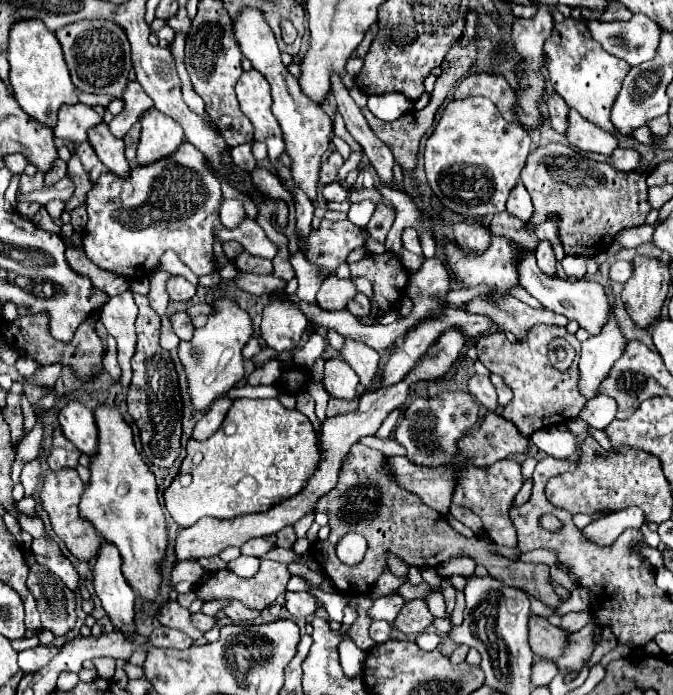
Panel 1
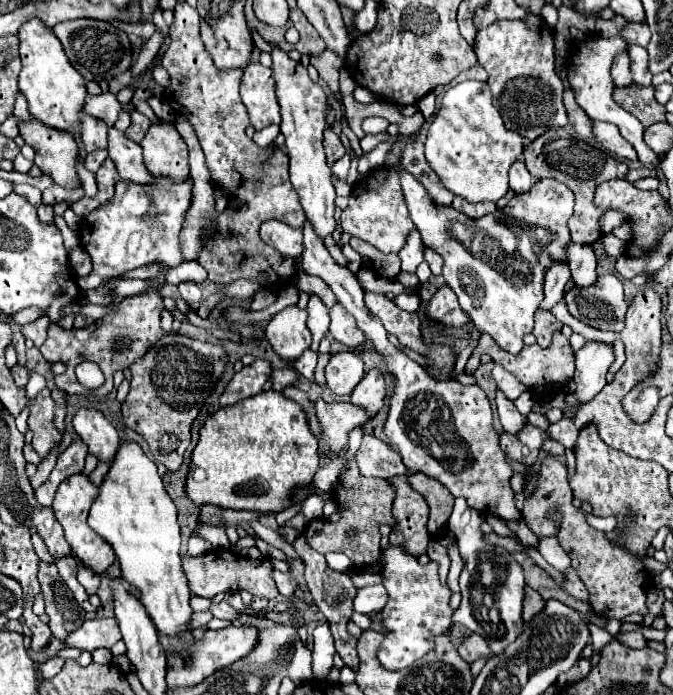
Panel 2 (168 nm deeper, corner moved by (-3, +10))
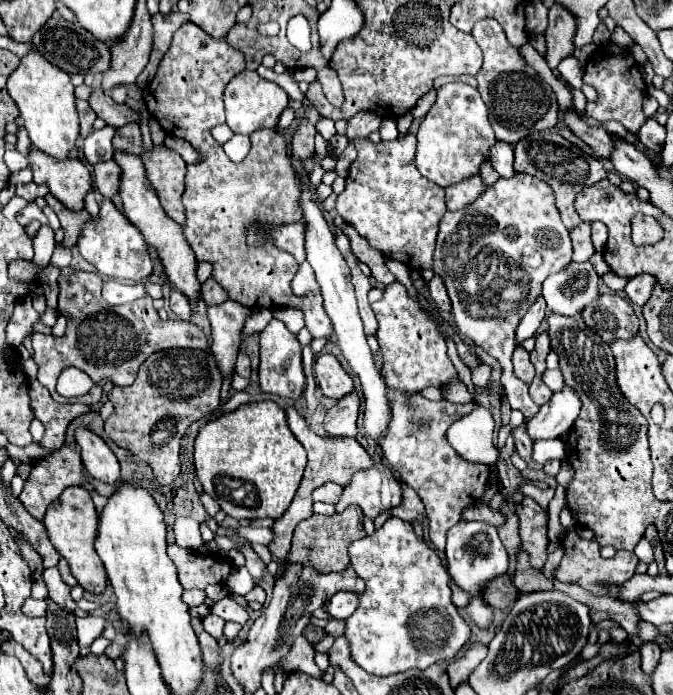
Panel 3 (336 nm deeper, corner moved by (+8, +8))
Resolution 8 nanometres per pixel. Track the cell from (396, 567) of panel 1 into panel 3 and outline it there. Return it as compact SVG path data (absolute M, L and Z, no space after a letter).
M372 464L366 470L352 474L344 486L344 494L336 504L336 510L356 504L370 518L376 518L384 510L402 504L402 484L386 464Z

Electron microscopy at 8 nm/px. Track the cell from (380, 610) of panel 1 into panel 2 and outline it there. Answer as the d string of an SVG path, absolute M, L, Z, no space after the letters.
M367 586L357 592L357 598L353 600L355 612L361 614L377 614L387 604L387 590L383 586Z

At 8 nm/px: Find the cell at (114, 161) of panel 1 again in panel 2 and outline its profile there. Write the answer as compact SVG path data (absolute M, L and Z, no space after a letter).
M109 128L109 158L115 162L121 180L137 184L147 184L149 180L153 182L153 176L143 166L141 146L127 140L117 128Z

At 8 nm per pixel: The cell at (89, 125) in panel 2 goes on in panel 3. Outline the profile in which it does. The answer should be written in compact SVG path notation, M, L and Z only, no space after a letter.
M76 100L76 104L78 104L78 114L80 114L80 138L84 140L92 132L92 124L96 120L96 114L88 106L86 100Z

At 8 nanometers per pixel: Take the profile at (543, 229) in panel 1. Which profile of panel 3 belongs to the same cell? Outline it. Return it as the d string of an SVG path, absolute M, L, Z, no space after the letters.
M570 262L546 278L542 296L550 312L576 316L598 300L598 274L590 262Z

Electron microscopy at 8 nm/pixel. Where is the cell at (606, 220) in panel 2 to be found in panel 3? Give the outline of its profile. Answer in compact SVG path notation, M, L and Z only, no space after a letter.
M582 222L578 228L572 228L570 238L572 238L572 246L574 246L572 260L574 262L590 260L590 256L594 254L594 246L592 246L592 240L590 240L590 224Z

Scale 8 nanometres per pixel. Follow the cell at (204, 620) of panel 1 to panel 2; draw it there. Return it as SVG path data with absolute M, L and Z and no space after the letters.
M225 600L219 602L219 604L211 604L209 612L213 614L213 618L223 618L223 620L235 620L239 616Z

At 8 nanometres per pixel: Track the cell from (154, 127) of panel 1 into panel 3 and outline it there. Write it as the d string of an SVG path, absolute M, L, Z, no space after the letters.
M154 146L152 150L144 150L142 162L146 166L148 180L158 192L158 198L166 210L166 214L184 226L184 176L186 176L186 162L182 156L166 146Z

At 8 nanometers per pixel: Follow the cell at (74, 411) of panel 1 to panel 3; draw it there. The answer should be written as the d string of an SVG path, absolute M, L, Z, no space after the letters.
M78 428L76 430L76 442L80 446L82 462L94 480L100 480L104 484L118 484L120 482L120 464L108 444L90 432L88 428Z

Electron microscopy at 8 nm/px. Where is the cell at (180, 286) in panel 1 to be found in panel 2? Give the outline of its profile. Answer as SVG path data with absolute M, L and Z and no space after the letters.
M179 282L179 292L189 306L197 306L201 302L201 290L195 282Z

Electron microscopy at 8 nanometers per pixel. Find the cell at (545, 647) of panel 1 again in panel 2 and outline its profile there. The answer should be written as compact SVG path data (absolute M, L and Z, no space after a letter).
M529 588L527 594L525 594L525 600L523 600L523 618L525 618L525 622L535 618L543 610L543 606L545 606L545 600L539 598L539 594L535 594L535 590Z

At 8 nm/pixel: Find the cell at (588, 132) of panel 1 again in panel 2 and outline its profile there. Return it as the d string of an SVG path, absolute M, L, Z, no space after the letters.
M591 120L593 124L593 136L599 144L603 144L613 156L619 158L627 158L627 160L635 160L637 152L635 148L619 134L615 124L607 124L607 122L599 122L599 120Z

